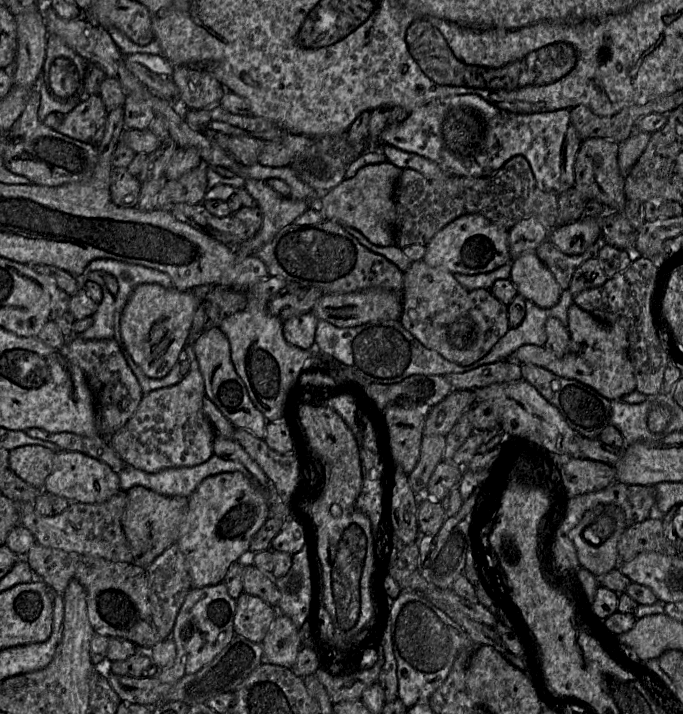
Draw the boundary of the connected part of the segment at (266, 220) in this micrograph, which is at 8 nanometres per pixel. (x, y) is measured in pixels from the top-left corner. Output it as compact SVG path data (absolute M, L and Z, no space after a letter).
M248 178L243 187L257 201L257 206L263 213L263 221L252 238L235 247L235 253L239 259L256 255L279 231L294 223L310 208L309 201L283 197L262 180Z

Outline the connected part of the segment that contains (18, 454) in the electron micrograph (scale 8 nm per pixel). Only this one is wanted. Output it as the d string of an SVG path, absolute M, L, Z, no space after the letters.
M24 445L9 451L10 468L17 476L36 488L43 488L46 478L52 473L55 452L40 445Z

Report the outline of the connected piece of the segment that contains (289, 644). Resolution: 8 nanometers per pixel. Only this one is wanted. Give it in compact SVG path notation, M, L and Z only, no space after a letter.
M278 613L261 645L263 661L286 668L294 668L301 649L299 629L289 617Z

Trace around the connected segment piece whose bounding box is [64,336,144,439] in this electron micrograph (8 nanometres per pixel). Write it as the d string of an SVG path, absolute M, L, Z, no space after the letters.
M75 336L67 339L64 354L82 369L94 397L97 431L103 438L112 437L137 410L144 396L140 384L114 338L85 340Z

